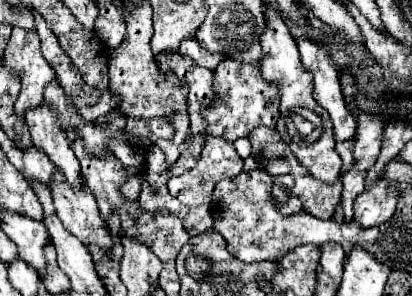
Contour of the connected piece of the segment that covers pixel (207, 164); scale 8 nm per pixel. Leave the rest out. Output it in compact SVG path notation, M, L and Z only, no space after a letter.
M207 136L205 138L205 146L201 150L201 158L197 162L195 168L187 170L185 174L181 176L175 176L169 180L169 192L171 196L175 196L177 200L189 204L189 206L199 206L199 204L211 204L211 194L213 194L213 188L219 180L223 178L229 178L233 174L239 174L243 170L243 160L239 158L239 154L235 152L233 144L227 142L225 138L221 136Z

